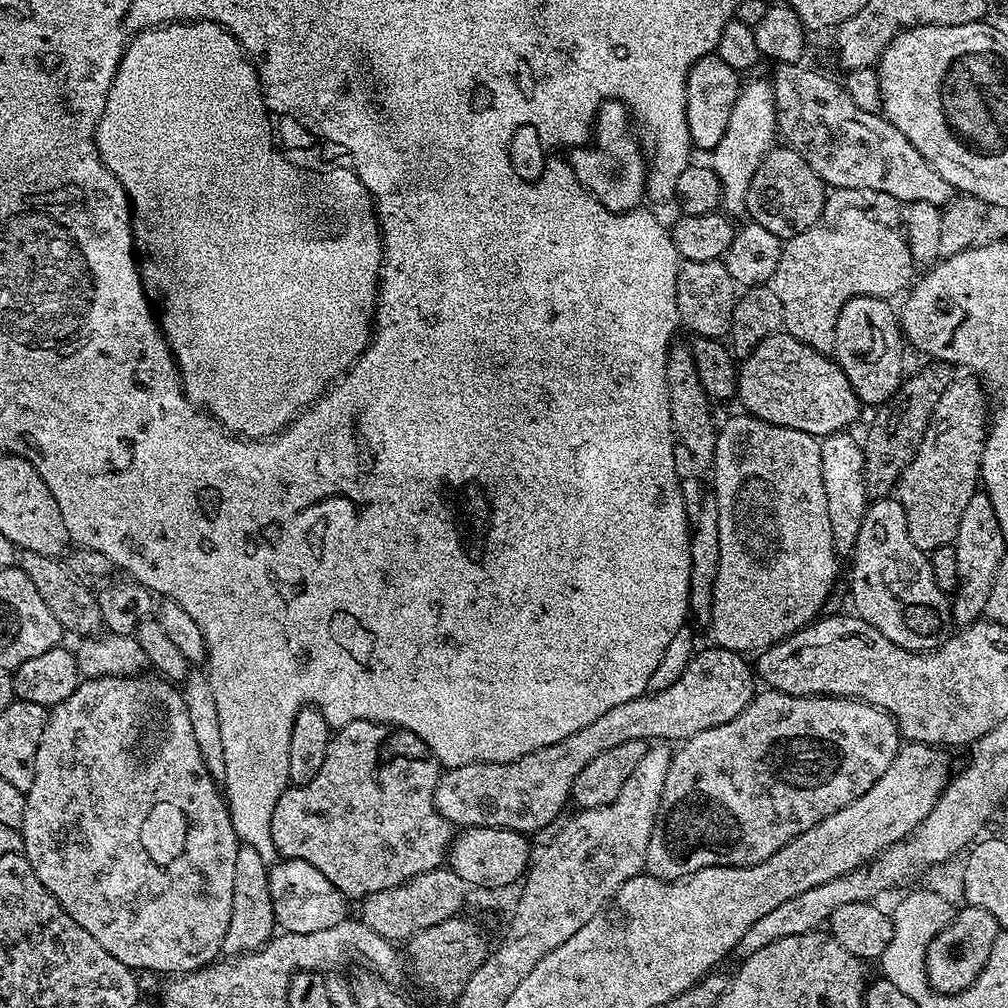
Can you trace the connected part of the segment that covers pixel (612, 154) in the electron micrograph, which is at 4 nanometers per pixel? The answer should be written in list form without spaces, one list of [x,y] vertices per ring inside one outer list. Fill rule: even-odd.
[[[605,100],[596,112],[594,139],[587,146],[575,147],[570,152],[570,167],[576,175],[576,183],[611,212],[630,212],[639,208],[646,196],[646,152],[628,133],[628,124],[630,113],[624,103]]]

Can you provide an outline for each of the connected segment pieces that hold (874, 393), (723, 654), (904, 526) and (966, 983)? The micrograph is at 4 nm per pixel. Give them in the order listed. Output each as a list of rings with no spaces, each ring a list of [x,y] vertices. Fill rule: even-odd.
[[[859,296],[858,298],[850,298],[850,302],[846,302],[846,306],[842,306],[842,310],[838,314],[834,359],[846,374],[854,394],[860,399],[861,405],[864,406],[868,406],[868,404],[879,406],[886,403],[900,388],[900,381],[906,375],[906,369],[904,369],[906,341],[900,327],[900,317],[897,309],[895,307],[892,309],[890,305],[891,303],[888,300],[882,298]]]
[[[709,646],[705,652],[697,651],[691,662],[686,666],[682,678],[674,682],[674,686],[666,686],[666,690],[653,692],[642,696],[635,696],[630,702],[622,702],[606,714],[594,718],[590,726],[582,726],[582,730],[574,730],[566,738],[553,744],[543,744],[538,750],[519,756],[516,760],[508,760],[504,764],[458,764],[441,771],[440,781],[434,790],[434,806],[442,818],[446,818],[453,826],[464,828],[505,828],[515,832],[533,834],[539,828],[544,828],[569,803],[572,794],[572,783],[578,774],[598,754],[606,750],[614,750],[614,746],[622,746],[627,740],[642,740],[645,742],[683,742],[689,740],[694,734],[702,734],[702,730],[710,730],[714,726],[722,726],[752,701],[754,687],[754,672],[743,655],[731,652],[725,648]]]
[[[876,498],[871,501],[862,518],[862,530],[858,530],[856,545],[850,557],[852,563],[852,608],[874,630],[878,630],[890,642],[911,652],[927,652],[944,643],[954,628],[949,593],[934,582],[934,570],[929,553],[923,552],[908,537],[908,519],[904,507],[896,498]]]
[[[964,906],[930,942],[926,958],[928,985],[942,994],[954,994],[969,988],[986,966],[994,938],[998,938],[1000,932],[998,922],[994,922],[994,917],[986,910]]]

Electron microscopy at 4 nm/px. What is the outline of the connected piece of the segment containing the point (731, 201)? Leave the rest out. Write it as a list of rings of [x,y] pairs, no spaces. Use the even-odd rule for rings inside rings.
[[[767,79],[752,80],[749,84],[747,81],[734,102],[734,110],[730,112],[730,123],[726,126],[726,134],[722,134],[722,142],[718,142],[718,146],[710,152],[712,156],[710,167],[721,184],[720,204],[729,217],[737,218],[736,216],[745,215],[746,190],[750,190],[750,178],[754,178],[754,170],[762,166],[762,158],[766,158],[766,154],[777,140],[773,85]]]

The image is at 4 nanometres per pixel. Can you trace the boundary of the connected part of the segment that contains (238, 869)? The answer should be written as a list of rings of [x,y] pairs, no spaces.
[[[241,844],[238,858],[234,861],[234,902],[230,906],[230,926],[226,926],[226,938],[222,949],[225,957],[242,956],[246,952],[257,952],[263,944],[267,944],[277,931],[274,902],[271,900],[269,865],[262,862],[262,858],[250,846]]]

